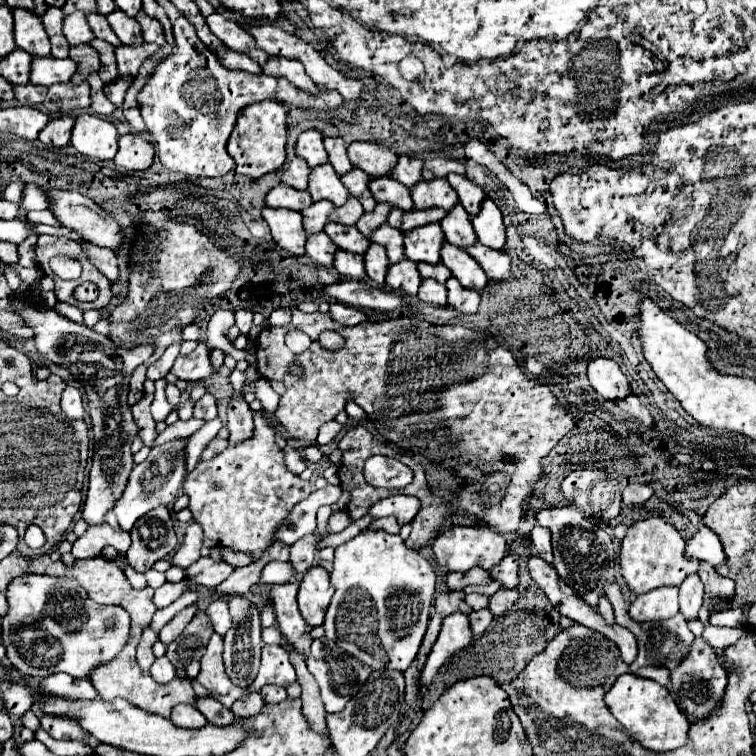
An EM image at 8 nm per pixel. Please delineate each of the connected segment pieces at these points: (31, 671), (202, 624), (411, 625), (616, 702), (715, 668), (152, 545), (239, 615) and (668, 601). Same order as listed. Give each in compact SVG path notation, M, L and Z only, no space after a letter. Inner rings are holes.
M20 576L8 584L8 616L2 620L2 640L10 664L22 674L42 680L56 672L88 678L96 666L108 664L124 646L130 614L122 606L92 602L74 578Z
M198 610L192 618L192 622L184 628L184 632L172 642L168 644L168 650L166 650L166 658L176 666L176 668L182 668L182 666L188 666L194 658L200 660L202 658L202 652L210 640L210 620L206 616L204 610Z
M368 530L334 550L334 570L330 578L336 594L326 610L324 636L338 640L342 650L372 670L404 672L416 658L428 628L436 586L434 566L406 548L400 536Z
M626 672L616 678L614 686L606 692L604 700L606 700L606 706L612 712L612 716L644 748L654 750L654 752L670 752L670 750L676 750L682 744L686 744L686 734L690 728L690 722L678 710L670 692L664 686L660 686L658 682Z
M696 638L692 642L690 654L684 658L684 662L672 672L672 680L670 680L670 690L676 692L678 700L682 702L682 706L686 706L686 710L692 714L694 710L694 718L706 718L710 712L718 710L722 704L722 696L728 684L728 674L726 670L720 666L712 646L704 640L704 638Z
M154 508L154 512L142 516L142 520L138 520L138 524L130 530L130 536L132 544L126 558L136 572L144 572L156 560L166 558L176 546L176 534L168 508Z
M230 594L228 596L228 608L232 616L232 628L224 636L224 666L228 678L238 684L238 686L248 686L258 672L260 666L260 648L262 648L262 638L260 638L260 610L258 606L250 600L246 594Z
M658 588L638 596L630 604L630 618L636 622L668 620L678 614L678 588Z

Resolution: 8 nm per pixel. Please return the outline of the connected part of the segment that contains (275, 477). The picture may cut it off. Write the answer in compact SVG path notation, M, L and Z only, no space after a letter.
M262 412L254 414L254 436L248 442L228 446L216 458L208 462L198 462L198 466L192 472L188 472L184 480L184 494L190 498L188 508L194 520L200 522L204 528L204 546L206 548L234 548L238 552L246 552L248 556L252 556L254 562L258 562L262 554L270 548L270 544L276 542L276 532L282 526L282 520L286 520L292 508L300 500L310 496L310 492L312 492L312 484L292 474L284 466L282 450L274 442L274 430Z

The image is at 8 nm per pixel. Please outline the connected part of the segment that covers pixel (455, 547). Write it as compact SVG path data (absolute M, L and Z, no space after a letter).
M454 526L436 538L432 548L434 548L436 560L440 564L446 564L450 572L468 572L474 566L490 570L506 556L506 538L488 528L480 530L480 528L468 528L468 526Z

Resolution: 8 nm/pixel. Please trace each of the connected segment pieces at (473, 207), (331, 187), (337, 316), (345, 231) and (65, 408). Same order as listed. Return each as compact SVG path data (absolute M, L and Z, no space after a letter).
M450 174L446 180L458 192L458 198L460 198L460 204L464 206L464 210L470 216L476 216L480 212L480 206L482 206L482 200L486 198L486 194L478 186L474 186L466 176Z
M322 164L312 170L308 192L314 202L330 200L334 206L342 206L350 198L350 192L340 184L340 176L334 172L332 164Z
M330 304L330 316L334 322L338 324L358 324L358 322L364 322L366 320L366 314L362 310L356 310L356 308L350 308L350 306L344 306L344 304Z
M328 222L324 232L330 236L330 240L346 252L354 252L354 254L364 254L366 248L370 246L370 240L364 238L354 226L344 226L344 224L336 224L336 222Z
M66 386L62 392L62 412L70 420L82 420L84 418L84 404L82 404L82 394L74 386Z

